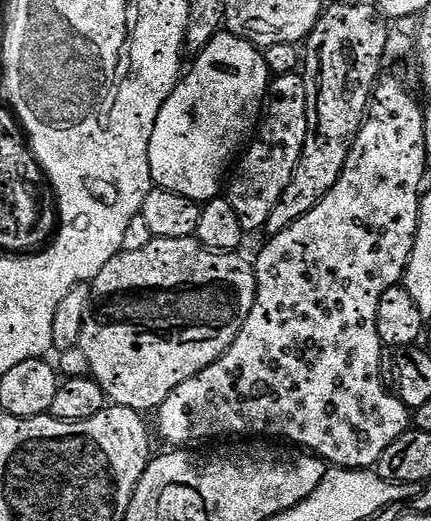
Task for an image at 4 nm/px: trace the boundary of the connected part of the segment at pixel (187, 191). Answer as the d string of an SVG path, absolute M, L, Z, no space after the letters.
M215 43L201 50L205 51L197 57L196 64L185 70L176 88L168 94L156 115L150 140L150 175L155 186L201 205L221 194L224 170L252 127L251 115L261 110L270 78L265 60L261 56L259 59L246 44Z

